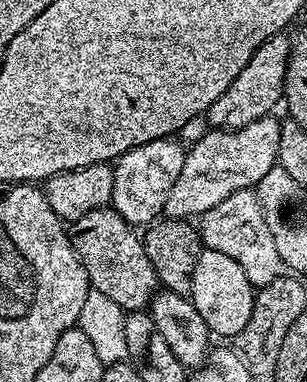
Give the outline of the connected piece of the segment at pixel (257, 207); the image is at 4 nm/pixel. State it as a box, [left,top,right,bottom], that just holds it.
[198,191,285,289]

